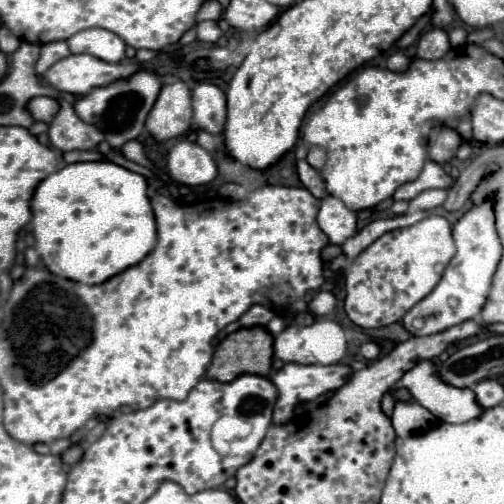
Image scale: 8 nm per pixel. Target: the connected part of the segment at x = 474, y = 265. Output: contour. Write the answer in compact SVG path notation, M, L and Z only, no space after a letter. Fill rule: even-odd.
M492 201L474 205L468 213L464 213L464 217L452 227L452 237L456 243L456 255L448 263L440 283L434 287L434 291L428 297L424 297L420 303L416 303L402 319L404 327L412 335L434 335L434 333L446 331L448 327L454 327L462 321L474 319L486 303L486 297L490 293L492 275L496 273L496 265L502 255L502 245L496 235L496 227L494 227ZM416 317L424 319L422 329L412 327L412 321Z

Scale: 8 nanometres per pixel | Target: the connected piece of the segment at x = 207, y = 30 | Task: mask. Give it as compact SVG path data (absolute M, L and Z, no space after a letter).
M202 21L202 23L198 23L198 27L196 27L196 35L198 35L198 39L204 41L204 43L216 43L216 41L220 39L222 31L220 31L220 27L218 27L218 21Z

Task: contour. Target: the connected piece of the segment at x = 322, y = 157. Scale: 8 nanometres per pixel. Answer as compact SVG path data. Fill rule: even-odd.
M312 147L312 149L308 151L306 161L308 161L314 169L322 169L324 163L326 163L326 151L324 151L322 147Z

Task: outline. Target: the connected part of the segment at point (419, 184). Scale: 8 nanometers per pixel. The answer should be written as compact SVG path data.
M428 159L424 163L424 169L422 169L420 177L410 181L410 183L406 183L406 185L402 185L402 187L398 187L396 193L394 193L394 199L396 201L398 199L410 201L410 199L414 199L418 193L422 193L426 189L450 189L450 187L454 187L454 183L456 183L454 177L444 173L440 163Z

